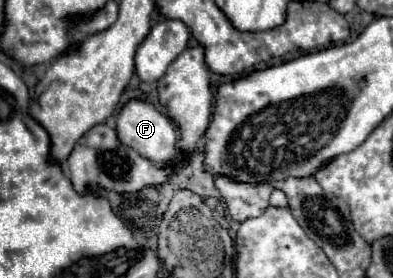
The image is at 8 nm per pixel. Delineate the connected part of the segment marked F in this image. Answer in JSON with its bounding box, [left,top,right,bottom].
[117,99,179,165]

